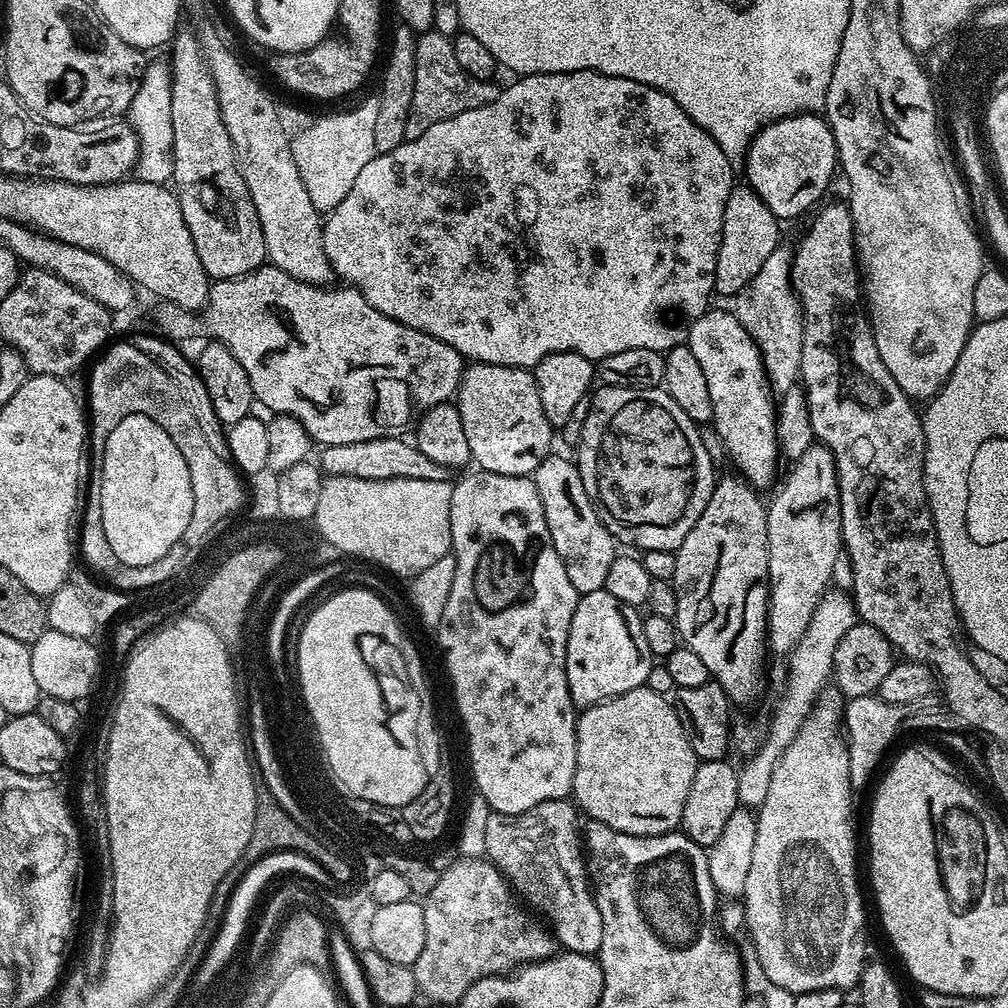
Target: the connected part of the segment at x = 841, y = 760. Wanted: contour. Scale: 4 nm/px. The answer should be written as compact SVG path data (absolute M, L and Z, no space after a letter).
M828 686L816 697L812 712L804 719L804 725L798 730L794 742L786 746L782 758L774 766L774 774L770 778L770 790L766 793L766 802L758 809L756 816L756 833L754 834L754 855L750 862L750 874L746 874L746 886L742 903L744 903L744 920L748 923L747 939L752 940L754 950L758 952L758 962L762 962L762 970L766 970L766 978L774 982L774 986L782 986L782 990L805 992L806 990L841 990L855 989L860 983L860 975L864 972L864 900L860 897L860 884L856 881L856 832L852 829L852 788L854 782L850 778L850 758L848 742L842 731L842 717L846 700L835 687Z

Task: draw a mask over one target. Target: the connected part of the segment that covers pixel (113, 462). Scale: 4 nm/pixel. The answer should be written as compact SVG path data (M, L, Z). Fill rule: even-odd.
M140 412L122 418L108 432L101 478L98 515L110 542L110 550L120 564L131 568L158 562L186 534L190 514L194 514L194 490L190 486L190 466L170 442L170 434Z

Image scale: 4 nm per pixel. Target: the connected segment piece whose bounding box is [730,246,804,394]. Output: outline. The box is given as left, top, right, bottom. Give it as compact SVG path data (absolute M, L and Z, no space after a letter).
M781 246L762 262L762 270L750 278L750 282L731 301L731 311L736 313L738 322L752 336L752 341L760 348L764 367L768 371L771 387L777 393L797 387L802 362L802 342L804 341L804 310L800 298L792 284L791 247Z

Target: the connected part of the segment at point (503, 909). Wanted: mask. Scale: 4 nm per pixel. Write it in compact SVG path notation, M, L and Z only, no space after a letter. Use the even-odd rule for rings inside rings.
M484 858L457 859L448 869L440 872L434 890L423 897L426 946L422 946L422 954L418 954L414 965L419 995L429 996L434 1003L448 1006L456 1005L464 997L466 990L474 986L474 982L488 976L503 976L521 966L547 960L558 952L556 937L517 899L509 881L500 875L491 862Z

